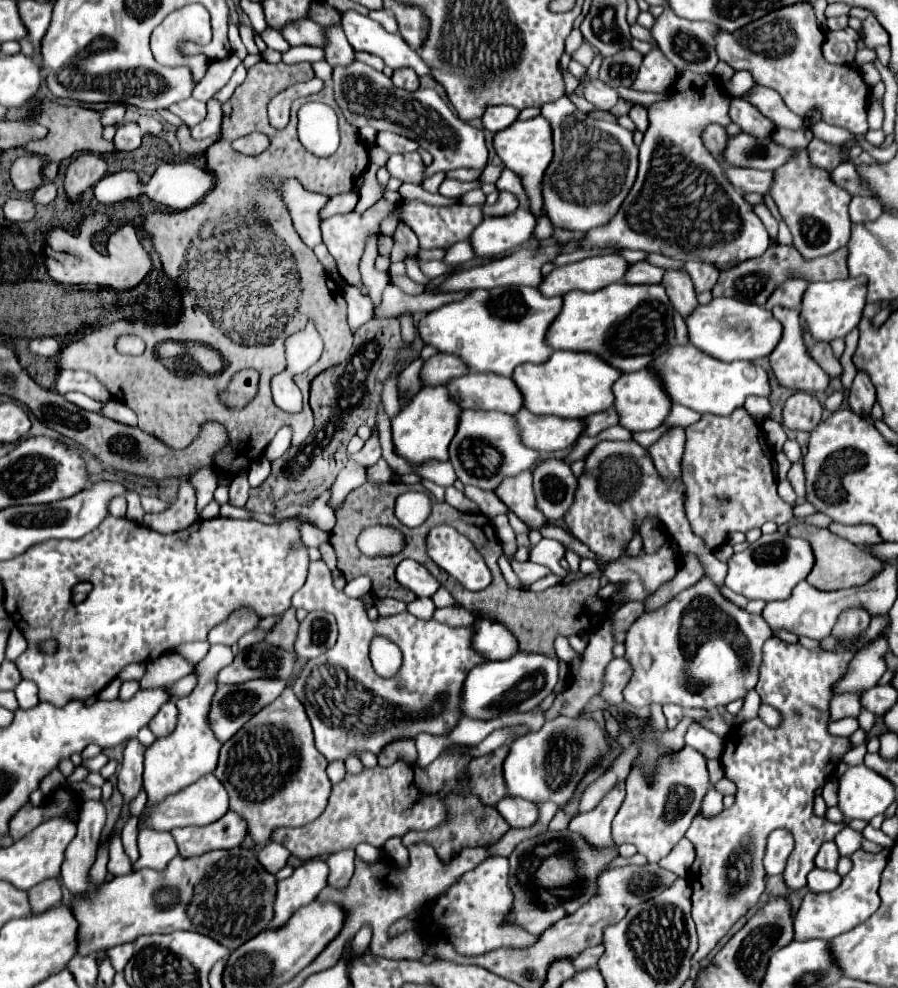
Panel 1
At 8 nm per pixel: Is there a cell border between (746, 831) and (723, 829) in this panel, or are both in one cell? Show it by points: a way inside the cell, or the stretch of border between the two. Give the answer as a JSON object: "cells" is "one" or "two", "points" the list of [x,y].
{"cells":"one","points":[[734,825]]}

